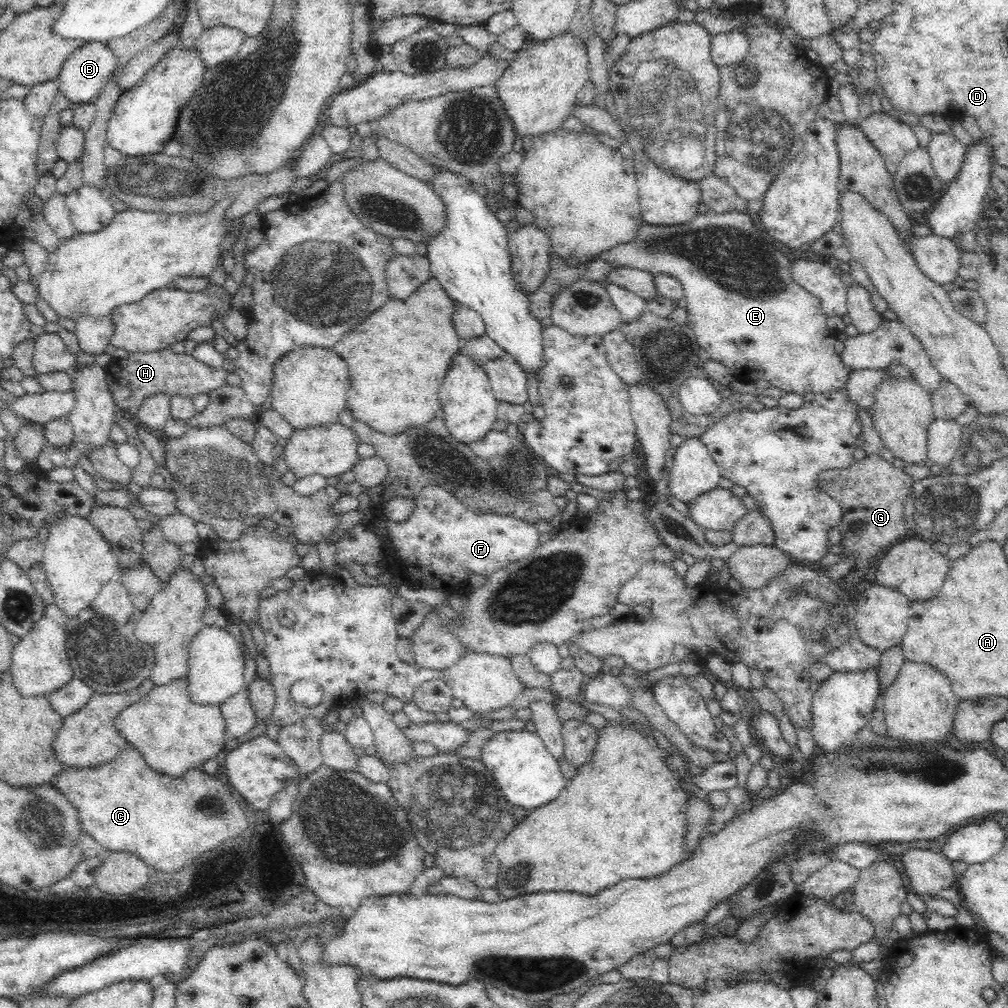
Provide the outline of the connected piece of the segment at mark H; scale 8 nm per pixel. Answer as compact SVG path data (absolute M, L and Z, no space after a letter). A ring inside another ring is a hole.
M170 347L154 352L128 352L127 357L123 359L113 358L104 369L108 388L118 412L132 420L147 396L162 392L172 397L180 395L192 399L200 393L226 385L226 378L231 371L224 368L212 369L192 355L174 353Z

